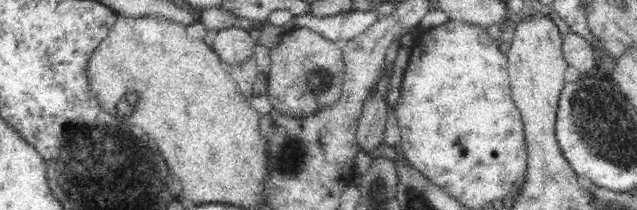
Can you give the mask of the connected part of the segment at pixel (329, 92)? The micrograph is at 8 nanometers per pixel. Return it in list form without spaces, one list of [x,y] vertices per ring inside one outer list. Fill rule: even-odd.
[[[297,28],[285,35],[273,46],[269,48],[270,65],[265,74],[268,88],[266,96],[272,104],[272,109],[279,114],[301,119],[309,117],[329,105],[335,105],[341,97],[342,88],[344,87],[344,55],[341,45],[336,42],[325,39],[321,34],[314,32],[309,28]]]

